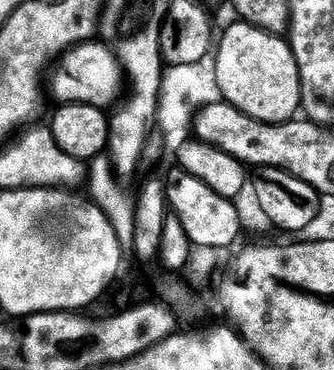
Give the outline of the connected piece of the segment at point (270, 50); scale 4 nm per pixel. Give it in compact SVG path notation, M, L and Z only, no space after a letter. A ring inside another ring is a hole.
M236 21L225 32L220 32L219 42L215 47L217 58L219 88L222 90L224 102L230 103L247 117L260 123L288 123L294 118L296 111L302 110L301 105L301 74L299 65L293 56L293 48L282 36L273 35L262 27L252 23Z

